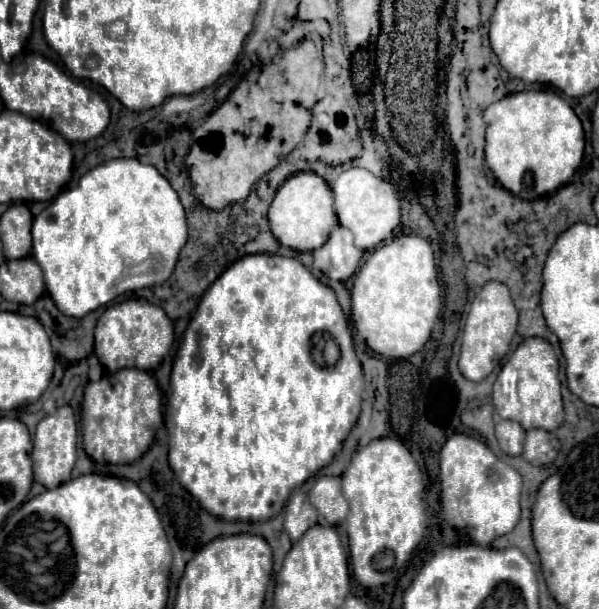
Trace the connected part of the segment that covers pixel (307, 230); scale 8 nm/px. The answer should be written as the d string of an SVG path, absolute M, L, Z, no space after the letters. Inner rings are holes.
M314 172L294 174L276 192L276 198L272 200L272 206L268 212L268 220L270 220L272 234L278 238L282 246L288 246L300 252L318 250L322 244L326 244L330 230L338 224L332 190Z

